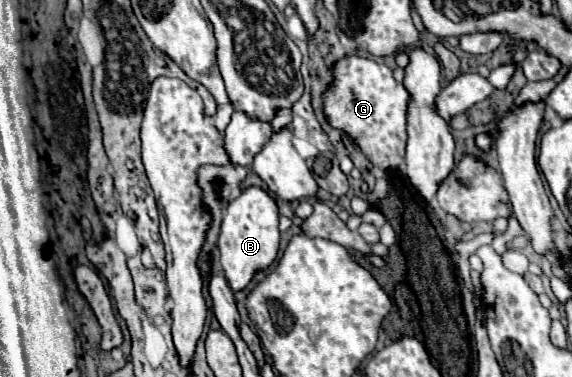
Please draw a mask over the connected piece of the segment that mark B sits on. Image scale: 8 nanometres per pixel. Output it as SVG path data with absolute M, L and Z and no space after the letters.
M258 186L244 188L240 196L228 204L222 220L220 238L218 238L218 252L220 252L218 260L226 272L232 290L246 288L258 270L268 268L276 260L276 252L280 244L278 218L280 214L278 214L276 198L268 190Z

